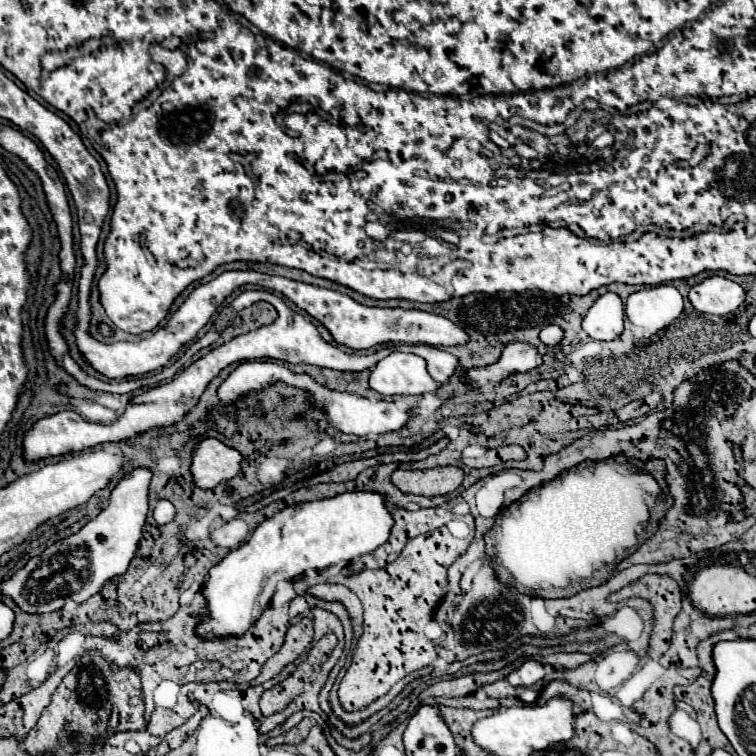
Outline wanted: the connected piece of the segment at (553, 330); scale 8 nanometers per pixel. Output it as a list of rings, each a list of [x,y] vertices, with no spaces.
[[[546,326],[544,330],[540,330],[538,338],[540,338],[540,342],[544,346],[554,348],[554,346],[558,346],[564,340],[564,330],[560,326]]]

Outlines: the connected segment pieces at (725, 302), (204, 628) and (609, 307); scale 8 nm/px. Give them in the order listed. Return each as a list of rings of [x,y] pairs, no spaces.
[[[712,276],[706,278],[702,284],[692,286],[688,298],[696,312],[726,316],[744,302],[744,290],[740,284],[728,278]]]
[[[346,492],[320,502],[286,506],[276,516],[258,524],[250,540],[246,540],[236,550],[230,550],[222,562],[210,568],[208,578],[202,586],[202,596],[206,600],[208,612],[200,618],[198,626],[194,628],[194,634],[198,638],[208,638],[208,640],[240,638],[268,608],[272,596],[276,594],[278,582],[294,580],[302,576],[306,570],[324,570],[340,562],[350,562],[358,556],[374,552],[378,546],[382,546],[388,540],[392,524],[394,520],[390,516],[390,506],[384,502],[384,496],[376,492]]]
[[[618,294],[600,296],[584,316],[584,330],[594,340],[614,340],[624,330],[624,302]]]

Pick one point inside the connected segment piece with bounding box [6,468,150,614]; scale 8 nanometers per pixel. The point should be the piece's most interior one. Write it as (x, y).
(78, 567)

